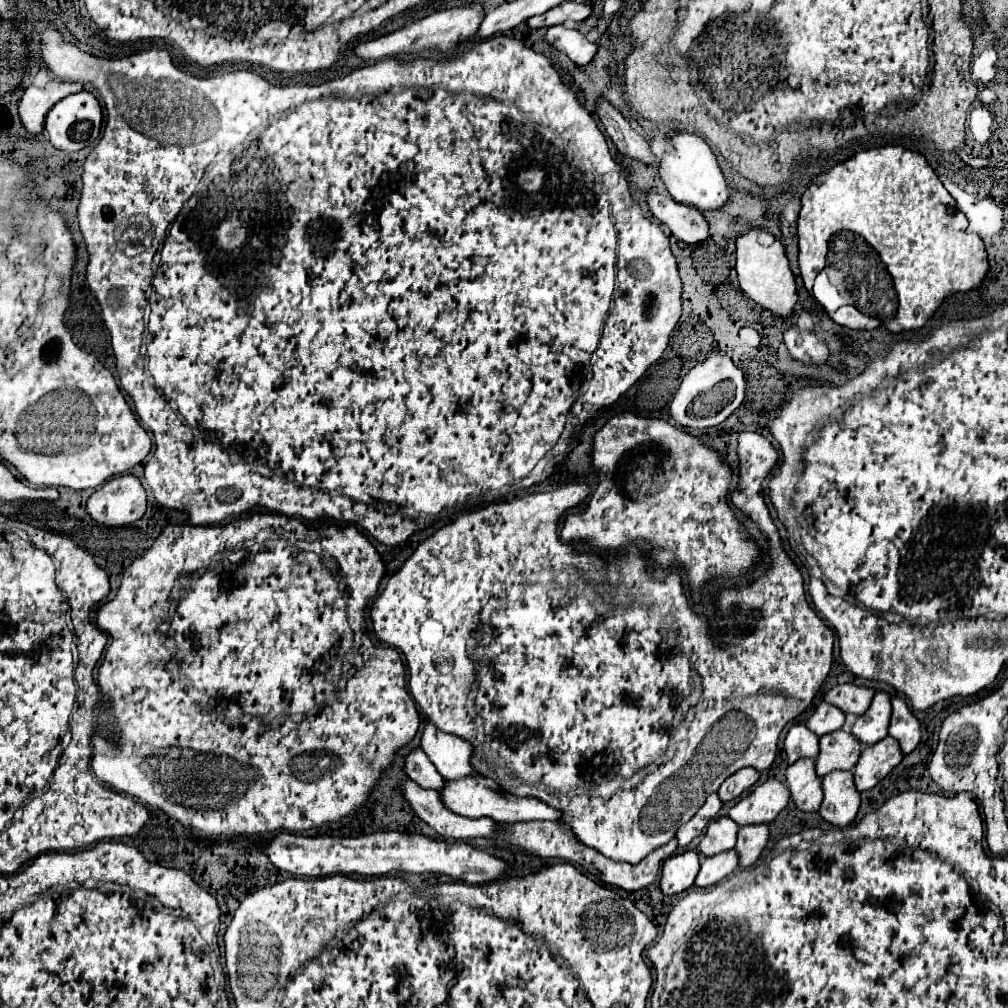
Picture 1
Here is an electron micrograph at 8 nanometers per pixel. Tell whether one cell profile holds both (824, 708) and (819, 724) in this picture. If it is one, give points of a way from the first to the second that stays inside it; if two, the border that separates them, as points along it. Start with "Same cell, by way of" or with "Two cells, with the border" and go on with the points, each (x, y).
Same cell, by way of (815, 721)

